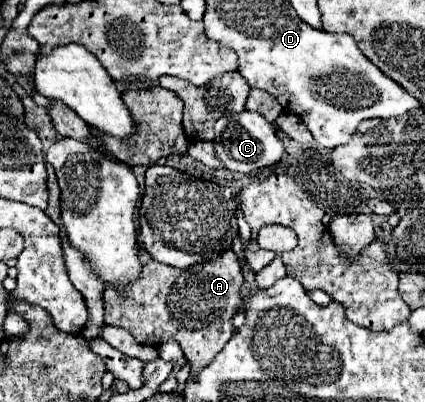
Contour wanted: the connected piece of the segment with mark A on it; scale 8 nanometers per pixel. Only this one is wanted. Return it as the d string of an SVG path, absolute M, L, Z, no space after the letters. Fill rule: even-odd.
M232 249L188 269L174 269L150 259L142 265L140 277L128 283L124 291L116 291L116 287L104 291L106 323L126 329L138 343L156 349L174 337L192 363L192 373L198 373L230 341L234 333L230 319L240 307L242 289L242 265Z

